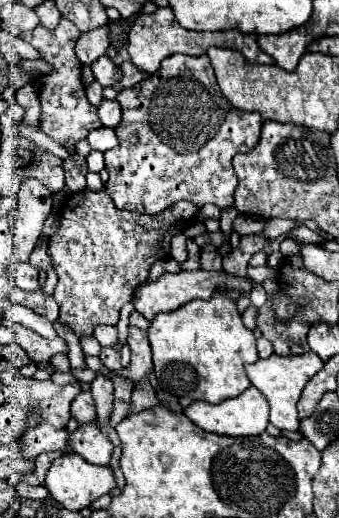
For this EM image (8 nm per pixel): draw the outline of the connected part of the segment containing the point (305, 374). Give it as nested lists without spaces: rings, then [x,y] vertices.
[[[309,351],[305,355],[289,355],[289,357],[279,357],[279,355],[271,355],[269,359],[257,359],[255,363],[251,363],[247,367],[247,377],[249,381],[267,397],[269,405],[271,405],[271,423],[277,429],[289,429],[289,431],[297,431],[299,429],[299,417],[297,417],[297,401],[301,397],[303,387],[307,385],[307,381],[323,369],[323,361],[317,353]]]

